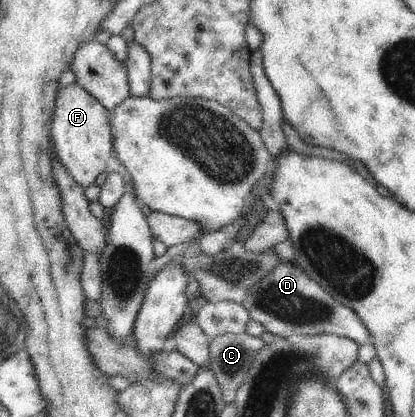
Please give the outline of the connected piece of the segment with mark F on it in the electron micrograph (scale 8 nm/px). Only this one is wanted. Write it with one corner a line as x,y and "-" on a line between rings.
71,84
58,92
52,121
52,149
65,171
86,188
106,172
107,161
114,152
110,129
110,113
84,87

